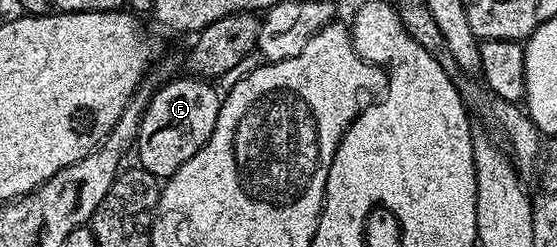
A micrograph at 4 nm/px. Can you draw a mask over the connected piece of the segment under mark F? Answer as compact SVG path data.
M194 75L175 76L156 90L154 98L142 112L142 122L138 128L136 142L137 164L147 169L159 179L171 177L200 147L208 143L220 115L222 97L219 90L213 89L211 82Z

